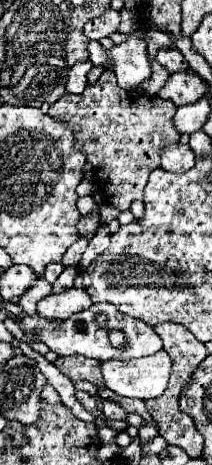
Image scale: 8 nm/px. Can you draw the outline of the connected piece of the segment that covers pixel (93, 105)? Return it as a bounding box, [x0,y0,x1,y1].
[49,71,179,213]

